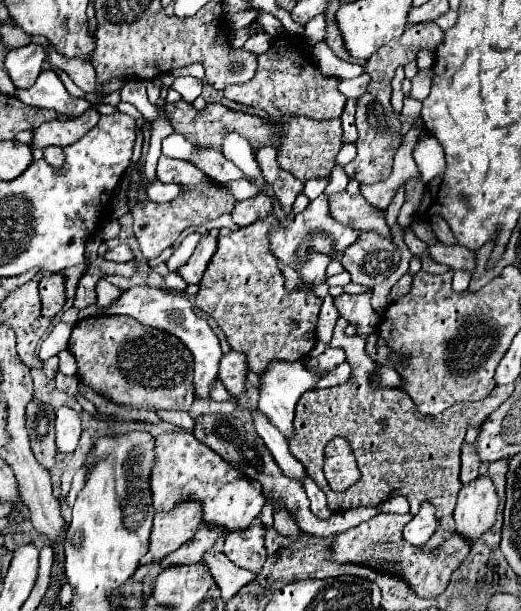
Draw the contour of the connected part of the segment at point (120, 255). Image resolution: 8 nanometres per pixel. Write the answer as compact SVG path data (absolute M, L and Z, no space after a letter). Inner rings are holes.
M119 244L113 250L105 252L105 260L113 260L113 262L129 262L133 258L133 252L127 244Z

